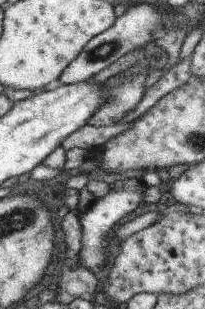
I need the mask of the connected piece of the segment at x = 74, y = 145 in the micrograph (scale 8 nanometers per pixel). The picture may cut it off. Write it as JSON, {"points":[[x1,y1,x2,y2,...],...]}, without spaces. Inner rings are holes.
{"points":[[125,122,125,124,109,124,105,128,93,128,89,124,85,124,81,130,73,132,69,136,69,140,65,140,63,144,63,150,65,154,73,152,73,150,91,150,91,148,99,148,99,146,105,146,109,138,117,136,117,134,123,134,131,124]]}

